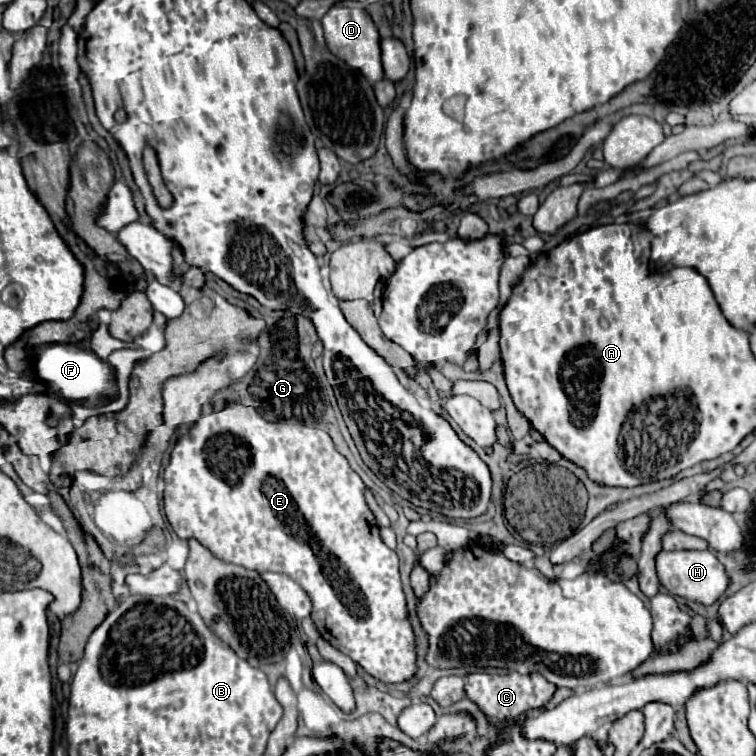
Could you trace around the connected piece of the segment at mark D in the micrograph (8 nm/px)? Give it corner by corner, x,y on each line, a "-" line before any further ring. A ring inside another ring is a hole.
334,5
322,17
322,27
324,27
326,45
332,55
338,55
338,59
348,63
350,67
358,67
358,71
362,71
362,75
366,75
370,83
376,83
378,79
384,77
382,61
380,61
380,35
370,15
362,7
350,9
350,7

